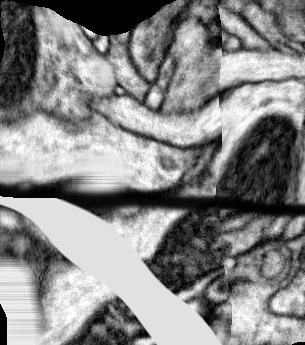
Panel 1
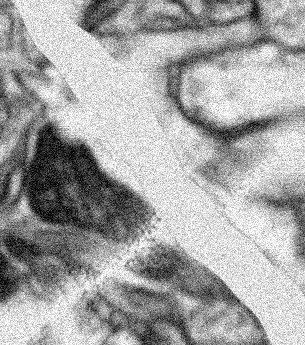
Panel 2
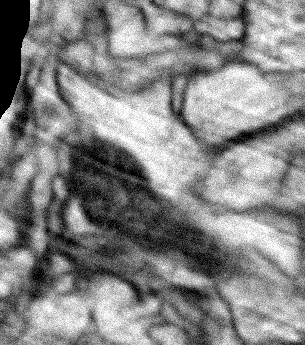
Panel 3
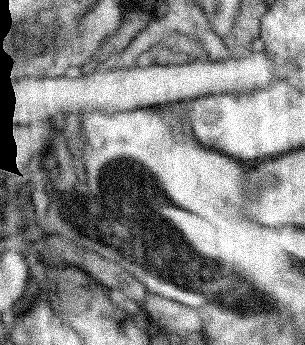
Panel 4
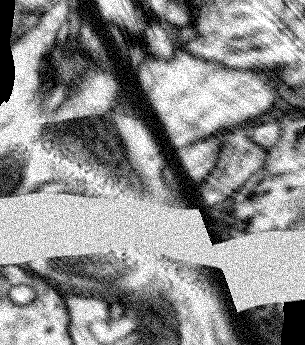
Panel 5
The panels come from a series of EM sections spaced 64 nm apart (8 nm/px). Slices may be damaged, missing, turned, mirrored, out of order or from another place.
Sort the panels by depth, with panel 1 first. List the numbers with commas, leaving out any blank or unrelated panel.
1, 4, 2, 3, 5

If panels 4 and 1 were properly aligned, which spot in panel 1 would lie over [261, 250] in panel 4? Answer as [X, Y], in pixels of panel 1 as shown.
[74, 297]

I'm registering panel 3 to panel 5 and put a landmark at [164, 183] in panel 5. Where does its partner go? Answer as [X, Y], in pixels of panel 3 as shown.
[180, 202]

